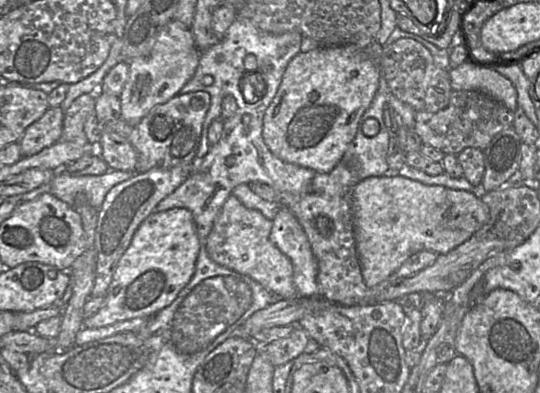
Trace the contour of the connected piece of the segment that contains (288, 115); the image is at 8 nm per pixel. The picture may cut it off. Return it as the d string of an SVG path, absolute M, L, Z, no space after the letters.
M354 45L330 47L318 46L317 48L309 50L307 52L300 51L289 61L286 70L283 74L279 89L265 112L263 119L263 138L265 144L276 157L278 157L284 162L294 163L306 168L310 168L316 172L330 172L342 160L349 144L354 139L357 133L359 121L363 113L370 106L375 96L375 93L378 90L379 79L381 74L381 69L370 58L366 50Z

